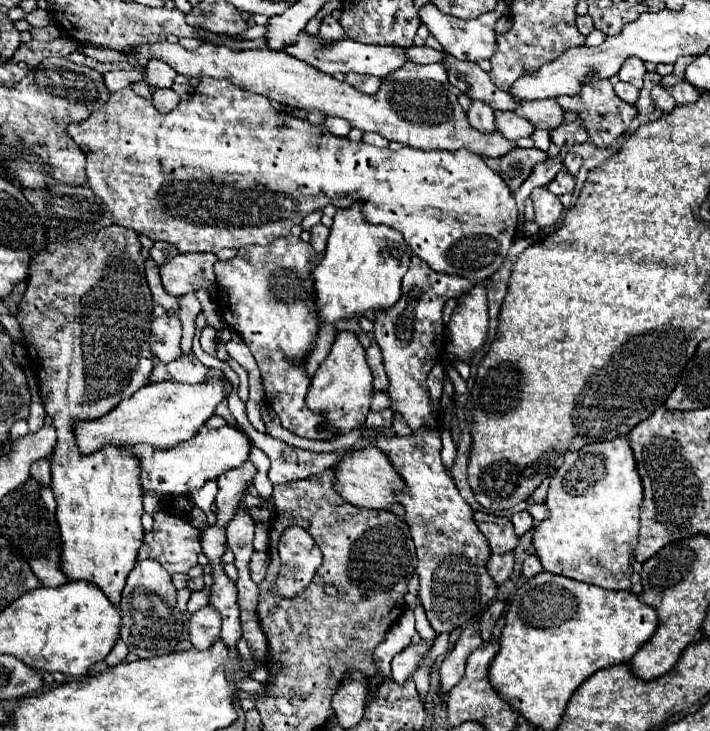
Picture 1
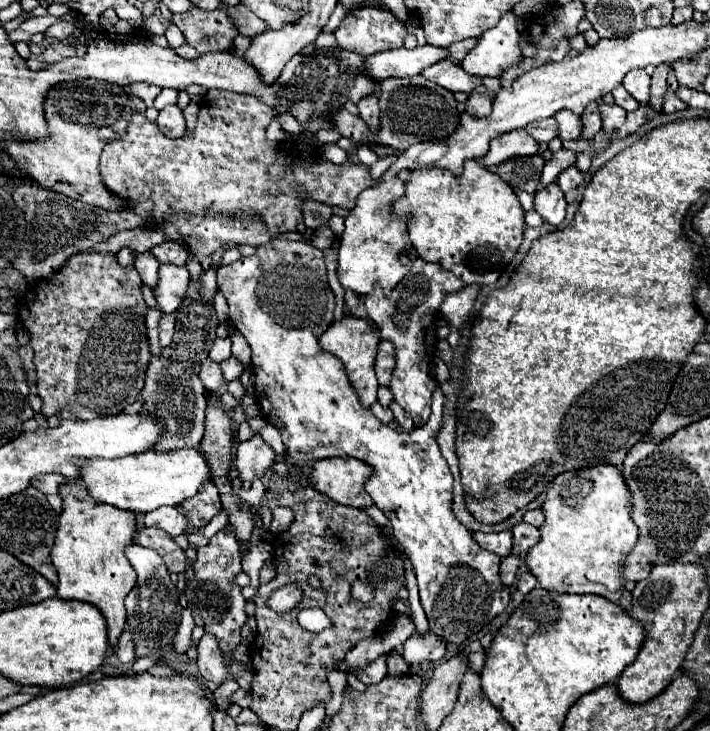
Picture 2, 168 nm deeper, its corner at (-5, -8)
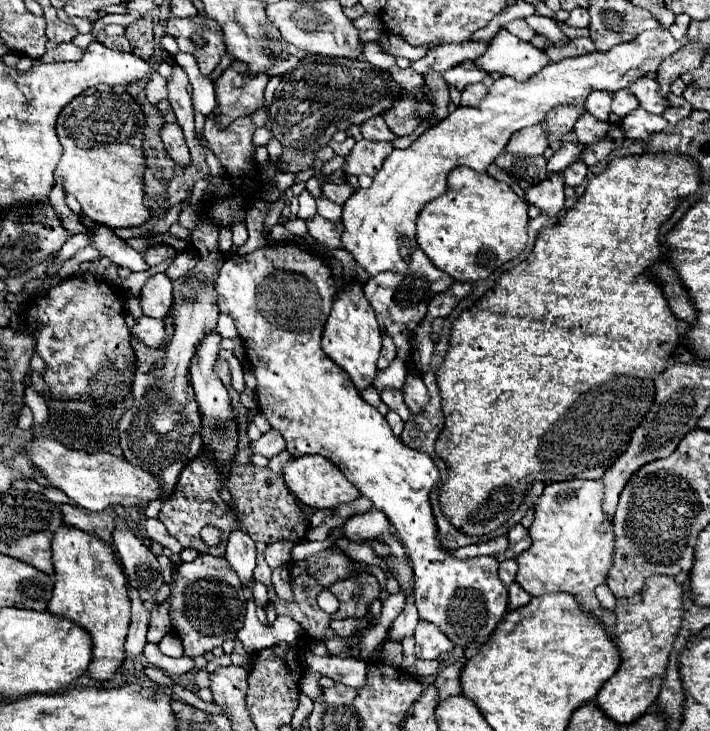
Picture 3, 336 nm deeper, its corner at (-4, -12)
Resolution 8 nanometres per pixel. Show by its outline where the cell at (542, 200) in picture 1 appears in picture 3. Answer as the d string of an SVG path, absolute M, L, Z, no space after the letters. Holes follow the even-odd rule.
M549 174L543 182L531 186L525 192L525 200L533 206L537 206L547 216L557 216L563 210L565 196L563 196L563 176L561 174Z

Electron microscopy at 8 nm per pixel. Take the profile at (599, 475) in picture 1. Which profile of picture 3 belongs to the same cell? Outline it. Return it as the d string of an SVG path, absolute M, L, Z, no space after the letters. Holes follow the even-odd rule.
M601 480L553 482L535 504L535 520L529 528L533 548L519 554L517 582L531 596L569 592L575 594L583 610L599 608L595 588L605 584L615 556L613 520L603 512Z

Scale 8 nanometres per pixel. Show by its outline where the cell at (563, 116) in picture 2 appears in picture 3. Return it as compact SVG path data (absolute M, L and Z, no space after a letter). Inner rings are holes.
M583 114L575 126L573 126L573 136L577 138L579 144L593 144L597 142L599 138L603 138L609 130L609 122L601 122L601 120L595 120L591 114Z

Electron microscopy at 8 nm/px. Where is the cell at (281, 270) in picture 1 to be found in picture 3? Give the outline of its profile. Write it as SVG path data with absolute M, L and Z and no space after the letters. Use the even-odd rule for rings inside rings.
M271 244L245 256L233 254L223 262L215 282L219 310L231 316L239 330L247 358L257 378L255 392L261 414L267 418L271 428L285 438L287 452L293 458L305 454L321 454L329 458L345 472L357 490L389 518L391 526L395 526L403 546L407 548L409 562L415 572L415 606L421 620L435 624L455 646L467 648L475 640L489 636L507 612L509 598L505 584L497 576L499 562L491 556L459 560L441 546L439 528L429 502L433 486L441 480L433 458L427 452L405 446L391 432L387 420L361 398L349 374L341 370L327 354L323 354L321 334L331 312L333 296L337 294L331 268L325 264L319 256L297 244Z

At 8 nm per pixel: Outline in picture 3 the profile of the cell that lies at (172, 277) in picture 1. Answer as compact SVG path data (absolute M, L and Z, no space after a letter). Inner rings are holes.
M155 274L147 280L147 284L141 290L141 308L145 316L151 318L165 318L171 310L171 278L167 274Z

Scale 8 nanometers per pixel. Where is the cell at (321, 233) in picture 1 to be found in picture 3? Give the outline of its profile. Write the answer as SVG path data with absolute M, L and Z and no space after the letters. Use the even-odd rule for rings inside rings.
M315 216L311 220L307 220L307 228L309 228L309 236L327 246L329 250L337 250L341 248L341 232L343 232L343 224L341 222L329 222L321 216Z

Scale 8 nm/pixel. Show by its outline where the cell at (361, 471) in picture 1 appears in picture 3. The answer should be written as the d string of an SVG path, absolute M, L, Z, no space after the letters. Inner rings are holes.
M301 456L301 458L289 460L285 464L285 468L283 468L283 478L285 478L287 488L303 504L311 506L313 510L319 510L319 508L337 508L339 504L357 500L361 496L359 490L345 478L341 468L335 466L331 460L327 460L323 456Z

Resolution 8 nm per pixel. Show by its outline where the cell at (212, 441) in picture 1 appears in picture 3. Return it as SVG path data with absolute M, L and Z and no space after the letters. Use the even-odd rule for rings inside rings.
M37 438L27 444L31 452L31 462L37 468L43 468L49 484L61 492L65 492L71 500L81 504L87 510L105 510L105 508L145 508L153 500L167 500L169 494L163 492L163 480L141 466L133 466L123 456L113 456L109 452L77 452L67 450L63 444Z

